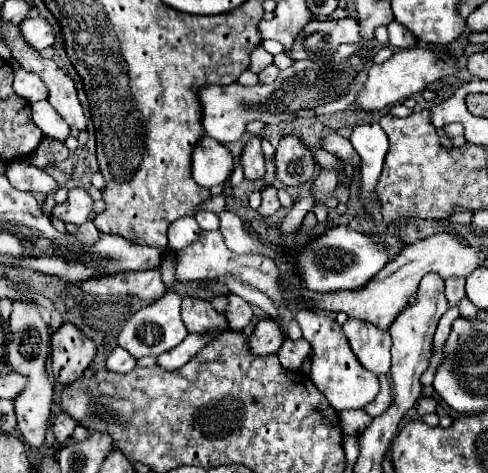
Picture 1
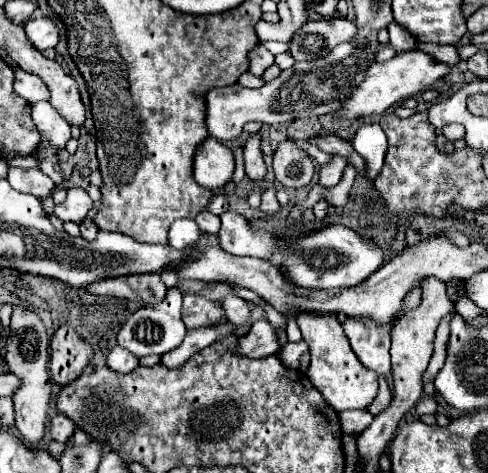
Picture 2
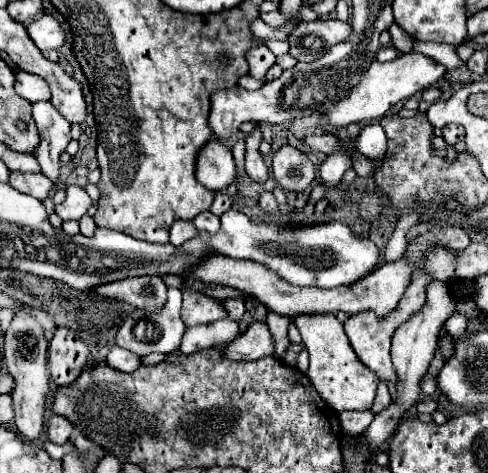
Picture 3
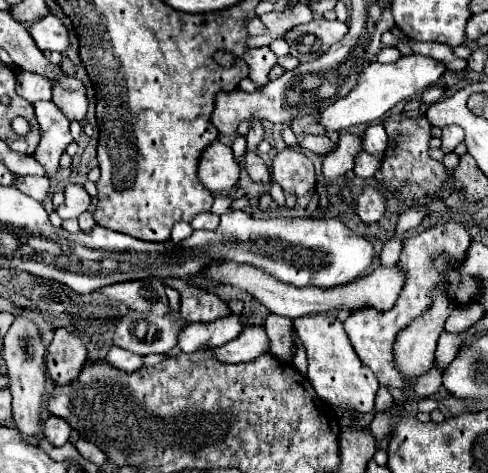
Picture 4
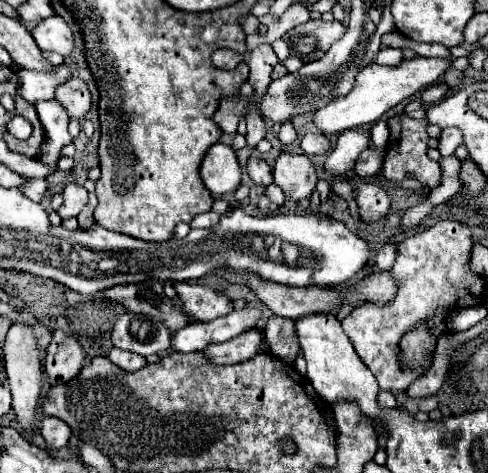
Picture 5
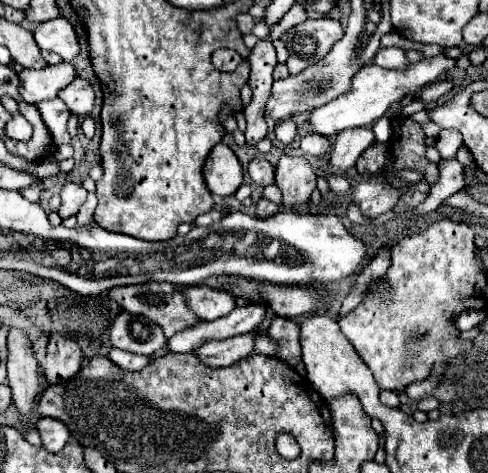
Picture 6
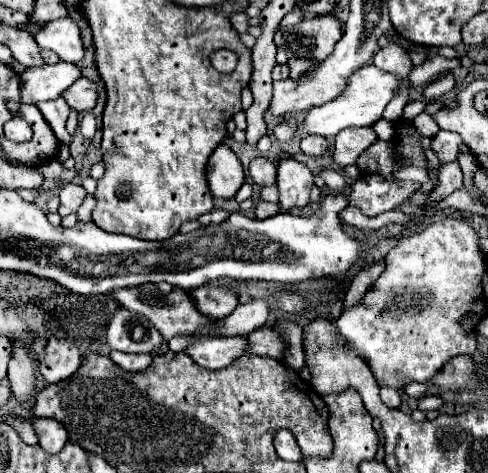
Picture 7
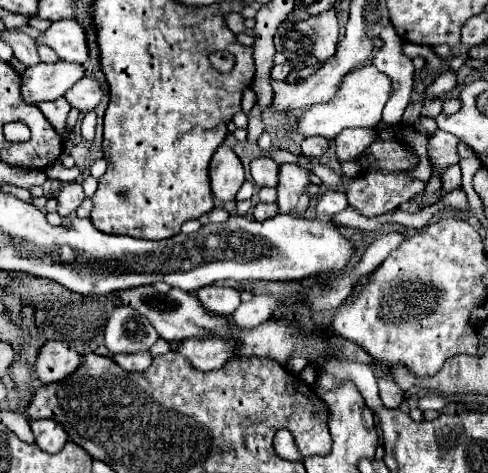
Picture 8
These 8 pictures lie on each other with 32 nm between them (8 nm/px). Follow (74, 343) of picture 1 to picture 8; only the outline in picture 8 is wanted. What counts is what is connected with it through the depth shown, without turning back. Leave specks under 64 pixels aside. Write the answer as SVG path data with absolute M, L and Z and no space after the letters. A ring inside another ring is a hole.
M50 340L42 346L36 360L36 376L44 382L58 382L70 376L80 366L80 354L68 342Z

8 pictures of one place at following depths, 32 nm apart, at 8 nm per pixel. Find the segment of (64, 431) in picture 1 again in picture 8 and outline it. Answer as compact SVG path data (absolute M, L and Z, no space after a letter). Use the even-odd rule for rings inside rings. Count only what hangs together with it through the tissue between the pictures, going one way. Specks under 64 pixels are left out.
M32 420L30 426L36 436L36 444L48 454L60 452L68 442L68 434L60 424L56 424L56 420Z

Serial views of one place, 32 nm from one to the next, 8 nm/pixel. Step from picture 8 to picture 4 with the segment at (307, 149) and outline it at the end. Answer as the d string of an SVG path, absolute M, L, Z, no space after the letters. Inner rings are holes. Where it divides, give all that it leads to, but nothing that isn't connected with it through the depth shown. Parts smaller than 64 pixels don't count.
M310 134L310 136L304 136L300 146L314 152L314 154L328 154L330 150L336 148L336 142L330 136L324 136L324 134L320 134L320 136Z

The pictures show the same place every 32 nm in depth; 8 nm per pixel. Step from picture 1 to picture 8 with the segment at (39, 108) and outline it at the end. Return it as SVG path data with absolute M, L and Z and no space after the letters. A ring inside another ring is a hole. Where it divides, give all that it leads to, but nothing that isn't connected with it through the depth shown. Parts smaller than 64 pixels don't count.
M66 98L38 104L38 108L46 116L46 120L60 132L62 140L64 142L70 140L70 134L66 134L66 118L68 118L68 112L70 112L70 104L66 102Z

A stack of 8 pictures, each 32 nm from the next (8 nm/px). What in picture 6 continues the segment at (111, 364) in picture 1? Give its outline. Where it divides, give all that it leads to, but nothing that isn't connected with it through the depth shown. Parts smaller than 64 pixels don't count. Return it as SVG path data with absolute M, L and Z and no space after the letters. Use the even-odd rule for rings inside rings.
M116 348L110 350L108 358L110 358L116 366L120 366L120 368L124 368L124 370L142 370L144 366L150 364L150 358L148 358L148 356L136 356L136 354L132 354L132 352L120 352L120 350L116 350Z

